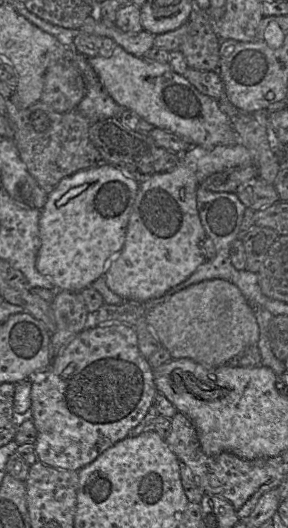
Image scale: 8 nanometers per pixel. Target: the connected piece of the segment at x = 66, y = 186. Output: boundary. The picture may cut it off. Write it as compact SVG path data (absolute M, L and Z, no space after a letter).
M101 163L63 178L54 191L47 195L39 220L41 246L36 268L54 284L56 290L81 292L99 277L104 276L109 262L119 254L124 245L138 189L139 183L123 170Z

